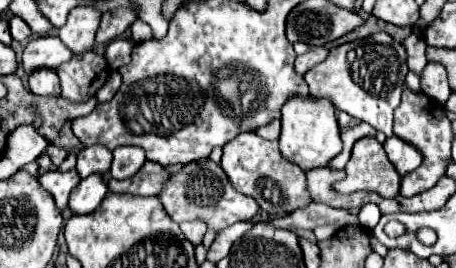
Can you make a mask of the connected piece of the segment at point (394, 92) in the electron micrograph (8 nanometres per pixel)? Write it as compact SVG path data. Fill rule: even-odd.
M379 31L367 39L333 47L323 63L305 73L305 81L309 85L309 93L315 99L329 99L339 111L373 125L389 138L393 135L393 111L401 103L407 71L405 47L391 35Z

